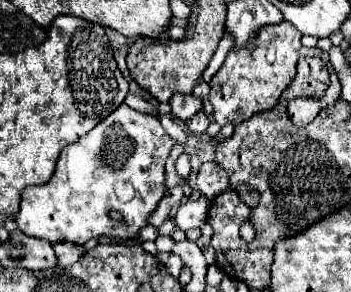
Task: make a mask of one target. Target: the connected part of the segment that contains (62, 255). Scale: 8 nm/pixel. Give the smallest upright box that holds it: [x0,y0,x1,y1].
[52,243,84,267]

